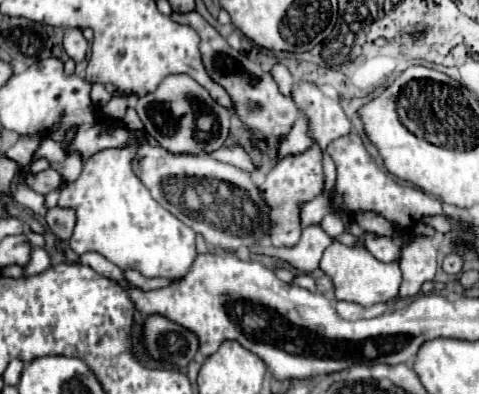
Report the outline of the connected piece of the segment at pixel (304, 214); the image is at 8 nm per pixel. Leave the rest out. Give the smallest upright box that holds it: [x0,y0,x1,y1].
[301,195,331,227]

